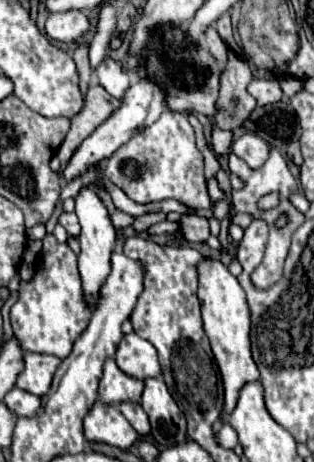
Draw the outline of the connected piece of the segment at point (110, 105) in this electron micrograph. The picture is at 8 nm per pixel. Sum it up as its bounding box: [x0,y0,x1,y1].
[57,84,119,174]

